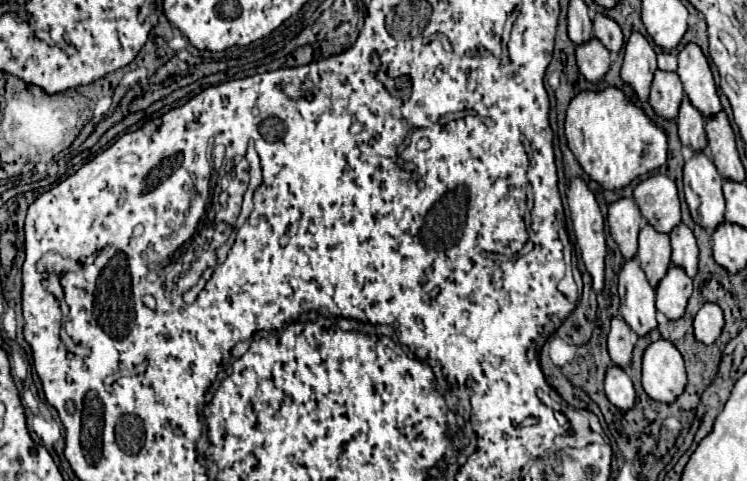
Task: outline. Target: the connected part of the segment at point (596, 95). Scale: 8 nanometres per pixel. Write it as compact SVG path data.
M607 88L603 92L579 92L567 108L565 136L569 150L575 154L581 168L605 190L621 190L637 176L657 170L667 160L665 132L659 130L645 112L631 104L617 88Z

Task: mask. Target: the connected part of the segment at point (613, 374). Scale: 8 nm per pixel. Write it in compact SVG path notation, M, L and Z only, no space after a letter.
M613 366L605 376L605 394L609 402L621 410L631 410L635 406L635 388L625 370Z

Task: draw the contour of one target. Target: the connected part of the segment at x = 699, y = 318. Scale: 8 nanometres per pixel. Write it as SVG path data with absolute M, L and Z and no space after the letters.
M711 302L703 304L703 308L695 316L693 328L699 342L713 344L719 338L721 328L723 328L723 310Z

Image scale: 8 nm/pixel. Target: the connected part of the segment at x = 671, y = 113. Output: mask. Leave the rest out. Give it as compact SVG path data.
M657 70L649 96L649 104L653 106L655 114L665 120L675 120L679 114L681 100L683 100L683 86L677 72Z

